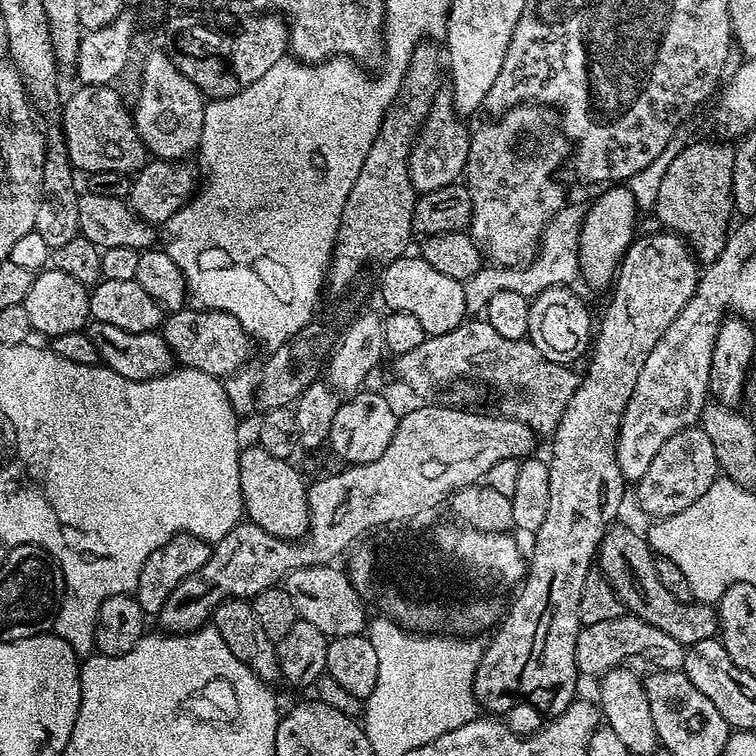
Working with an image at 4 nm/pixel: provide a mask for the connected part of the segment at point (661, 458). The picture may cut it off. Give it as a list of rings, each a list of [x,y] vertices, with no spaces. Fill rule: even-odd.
[[[697,425],[683,428],[662,444],[661,449],[651,459],[646,474],[636,482],[638,502],[646,513],[652,515],[653,519],[672,517],[686,510],[687,506],[692,506],[698,498],[702,498],[719,474],[714,444],[704,428]]]

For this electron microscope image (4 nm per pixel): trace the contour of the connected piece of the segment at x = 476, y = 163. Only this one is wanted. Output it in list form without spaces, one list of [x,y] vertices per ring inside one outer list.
[[[535,102],[520,104],[499,113],[480,129],[471,133],[468,142],[468,164],[463,170],[472,199],[470,235],[493,256],[497,265],[512,266],[517,262],[532,260],[540,236],[548,220],[565,206],[564,188],[555,180],[556,171],[565,167],[570,156],[570,141],[564,135],[557,117],[545,105]]]

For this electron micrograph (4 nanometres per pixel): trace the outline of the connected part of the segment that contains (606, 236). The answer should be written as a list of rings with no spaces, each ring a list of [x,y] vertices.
[[[622,184],[608,186],[596,201],[587,205],[584,224],[580,232],[580,271],[581,277],[589,280],[594,287],[611,285],[620,270],[620,260],[635,239],[636,212],[638,205],[633,193]]]

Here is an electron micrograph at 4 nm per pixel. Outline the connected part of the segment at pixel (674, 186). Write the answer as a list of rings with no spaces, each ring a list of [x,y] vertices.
[[[704,140],[701,144],[692,142],[685,146],[667,167],[654,207],[657,218],[664,223],[661,225],[667,231],[685,237],[688,247],[704,262],[716,260],[718,254],[722,254],[730,235],[728,219],[734,216],[732,175],[736,149],[728,144],[711,144]]]

